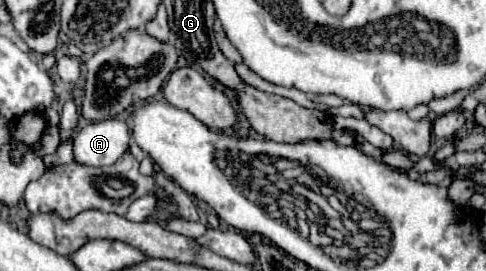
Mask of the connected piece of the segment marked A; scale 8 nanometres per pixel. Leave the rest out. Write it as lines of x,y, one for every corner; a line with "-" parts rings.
124,120
88,124
74,138
76,162
88,166
110,166
130,146
130,126

